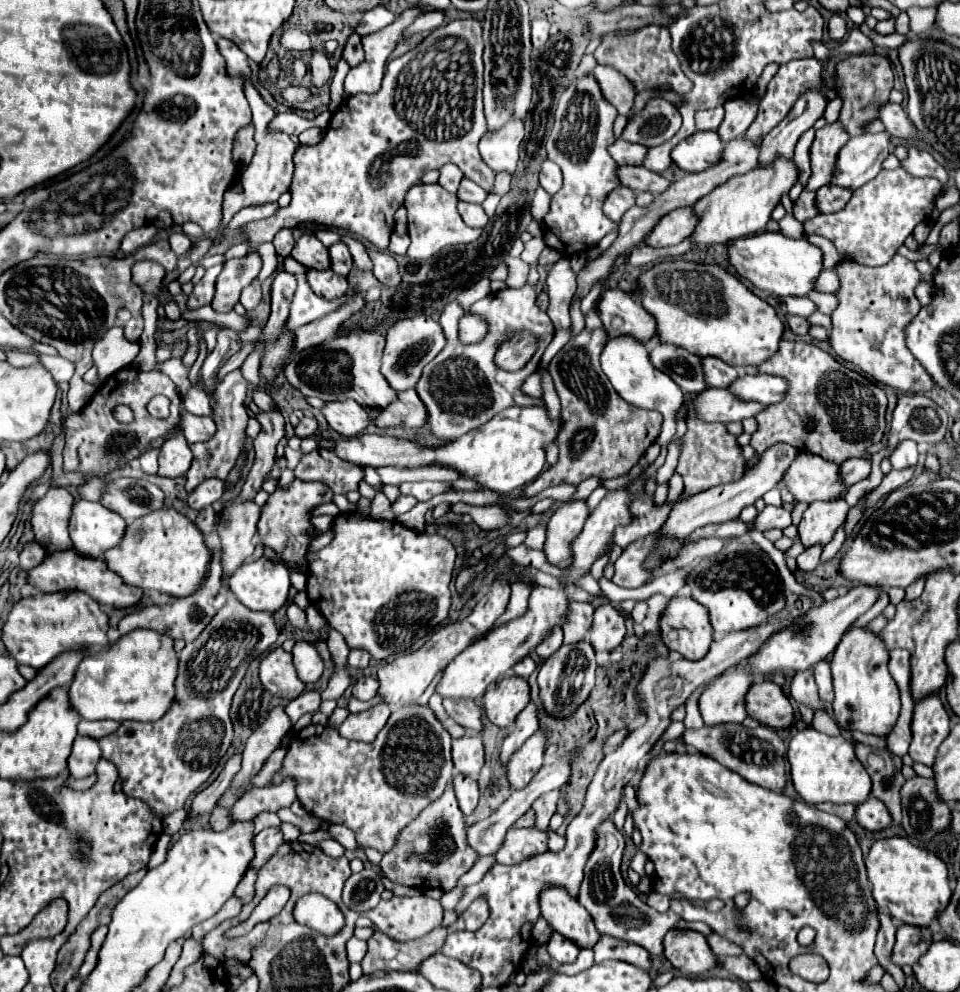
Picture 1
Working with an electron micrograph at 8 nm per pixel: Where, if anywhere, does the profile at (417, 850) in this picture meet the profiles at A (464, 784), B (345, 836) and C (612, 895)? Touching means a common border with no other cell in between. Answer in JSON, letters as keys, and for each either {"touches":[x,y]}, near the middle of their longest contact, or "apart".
{"A":{"touches":[457,801]},"B":"apart","C":"apart"}

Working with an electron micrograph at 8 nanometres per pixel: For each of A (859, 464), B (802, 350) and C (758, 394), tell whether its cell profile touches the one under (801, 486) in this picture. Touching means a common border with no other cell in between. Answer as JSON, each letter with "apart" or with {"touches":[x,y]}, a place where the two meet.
{"A":{"touches":[840,477]},"B":{"touches":[819,456]},"C":"apart"}

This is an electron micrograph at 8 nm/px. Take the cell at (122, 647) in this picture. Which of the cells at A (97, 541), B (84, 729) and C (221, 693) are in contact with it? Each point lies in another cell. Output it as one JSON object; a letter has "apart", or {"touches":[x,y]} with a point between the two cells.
{"A":"apart","B":{"touches":[101,720]},"C":{"touches":[170,706]}}

